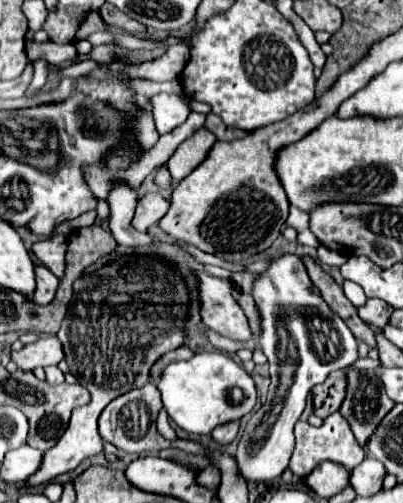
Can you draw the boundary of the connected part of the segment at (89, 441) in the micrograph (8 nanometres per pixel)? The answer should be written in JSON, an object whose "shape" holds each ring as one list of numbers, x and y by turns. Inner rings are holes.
{"shape":[[120,249,114,255,116,257,106,261,100,269,84,273,80,279,76,279,72,301,68,303,66,317,58,331,58,339,62,341,68,369,70,373,74,373,78,383,90,391,92,399,88,405,74,409,64,437,58,441,58,445,46,451,46,457,42,459,42,469,38,469,38,473,34,473,34,477,30,477,30,481,26,481,24,487,34,487,44,481,50,481,62,473,76,469,86,457,102,453,102,437,98,435,96,421,104,411,104,407,112,399,132,389,144,387,150,381,152,365,168,351,174,351,186,343,184,321,190,305,190,291,184,285,184,275,174,269,172,261,162,257,154,257,148,253,122,253]]}

